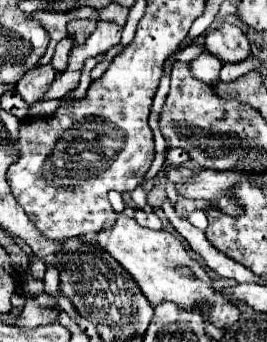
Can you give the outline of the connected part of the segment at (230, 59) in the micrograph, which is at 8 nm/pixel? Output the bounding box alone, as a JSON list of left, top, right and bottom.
[206,22,250,64]

